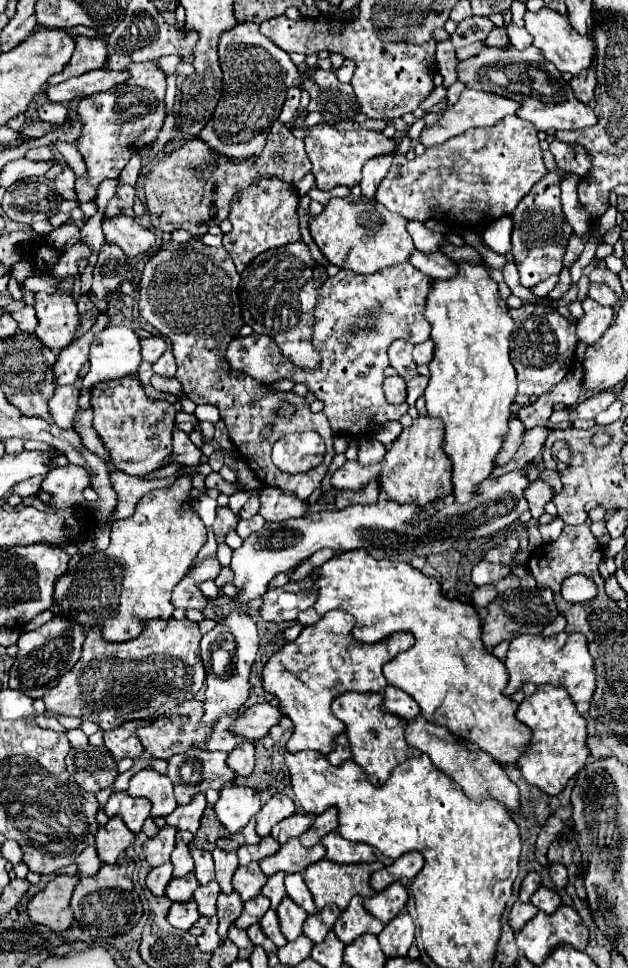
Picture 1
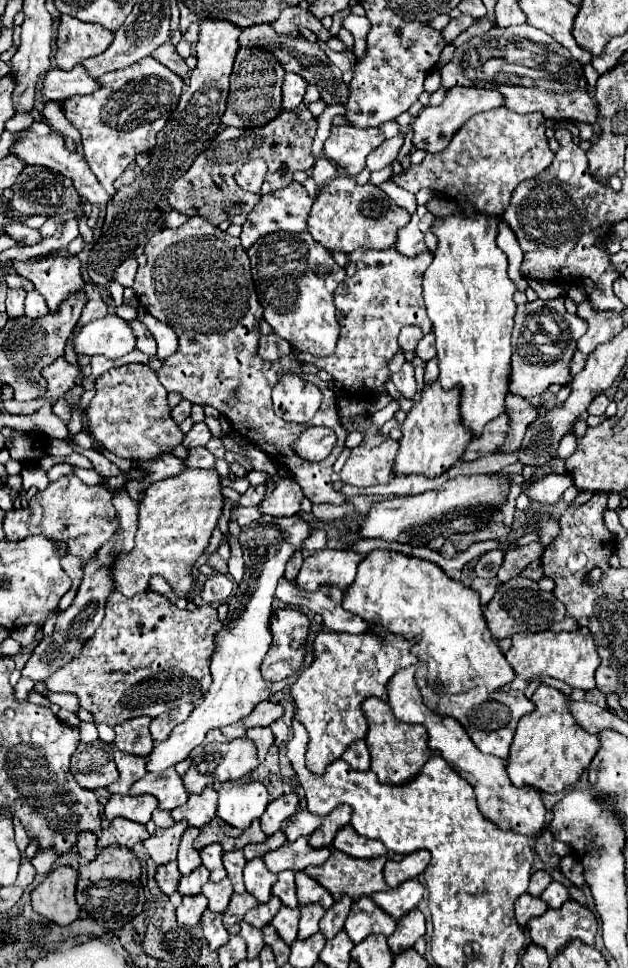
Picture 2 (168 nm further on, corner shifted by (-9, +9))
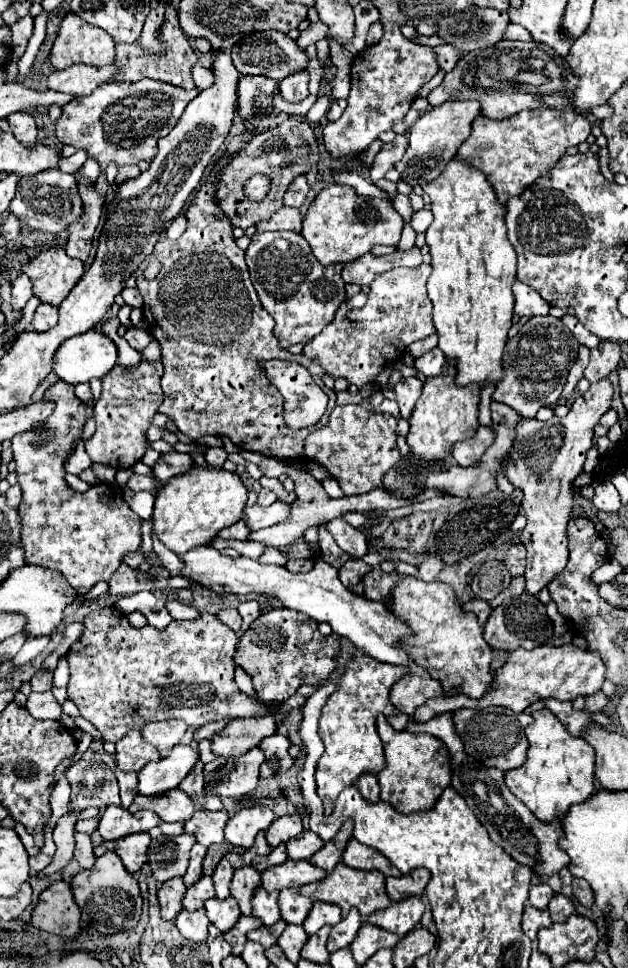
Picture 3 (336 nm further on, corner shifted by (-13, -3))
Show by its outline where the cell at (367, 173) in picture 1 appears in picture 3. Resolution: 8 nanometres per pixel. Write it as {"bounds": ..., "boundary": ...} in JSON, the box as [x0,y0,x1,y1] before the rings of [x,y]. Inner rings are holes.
{"bounds":[371,134,407,182],"boundary":[[[397,134],[397,138],[393,142],[383,144],[383,148],[377,152],[373,166],[371,166],[371,182],[381,180],[387,174],[387,170],[391,170],[403,158],[405,150],[407,150],[405,134]]]}

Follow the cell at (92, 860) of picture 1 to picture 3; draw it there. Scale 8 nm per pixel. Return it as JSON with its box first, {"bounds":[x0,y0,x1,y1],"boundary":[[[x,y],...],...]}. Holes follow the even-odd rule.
{"bounds":[75,832,95,868],"boundary":[[[75,832],[75,842],[77,842],[77,846],[75,846],[75,860],[81,864],[81,868],[91,868],[95,864],[91,836]]]}

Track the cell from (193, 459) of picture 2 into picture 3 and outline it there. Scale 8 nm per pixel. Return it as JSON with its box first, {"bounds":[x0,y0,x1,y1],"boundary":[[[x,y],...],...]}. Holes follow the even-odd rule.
{"bounds":[153,452,195,482],"boundary":[[[169,452],[169,454],[161,454],[161,460],[153,466],[153,472],[161,482],[167,482],[173,476],[185,474],[185,472],[189,472],[193,468],[195,468],[195,462],[193,462],[193,458],[189,454]]]}

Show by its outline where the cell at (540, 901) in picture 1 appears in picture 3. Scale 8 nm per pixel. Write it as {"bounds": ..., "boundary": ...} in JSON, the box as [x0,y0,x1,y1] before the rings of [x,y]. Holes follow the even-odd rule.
{"bounds":[547,894,575,922],"boundary":[[[557,894],[557,896],[549,902],[547,910],[551,912],[551,920],[553,920],[553,922],[563,922],[565,918],[569,918],[569,916],[575,912],[573,902],[571,902],[567,896],[563,896],[563,894]]]}

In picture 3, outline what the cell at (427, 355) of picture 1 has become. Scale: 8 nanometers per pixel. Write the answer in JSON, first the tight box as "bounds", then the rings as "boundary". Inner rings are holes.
{"bounds":[415,348,445,378],"boundary":[[[433,348],[433,350],[429,350],[427,354],[423,354],[421,358],[415,360],[415,368],[419,372],[423,372],[427,378],[439,376],[443,364],[445,364],[445,356],[443,356],[443,352],[439,348]]]}

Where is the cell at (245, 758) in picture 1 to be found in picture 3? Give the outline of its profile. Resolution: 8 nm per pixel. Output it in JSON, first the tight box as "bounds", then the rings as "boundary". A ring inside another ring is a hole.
{"bounds":[259,734,293,776],"boundary":[[[273,734],[265,740],[261,740],[259,748],[265,754],[265,762],[261,764],[261,776],[271,776],[277,774],[279,770],[289,770],[293,766],[293,758],[289,756],[289,738],[281,734]]]}

